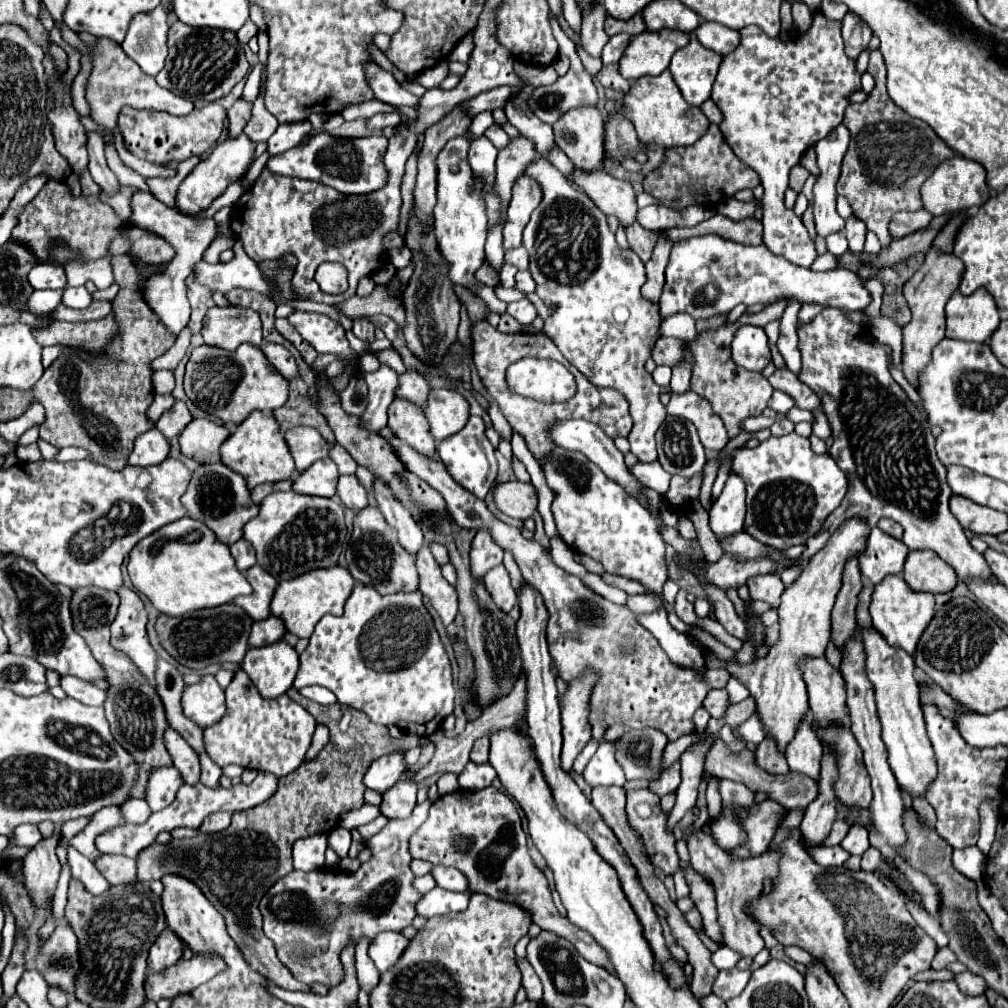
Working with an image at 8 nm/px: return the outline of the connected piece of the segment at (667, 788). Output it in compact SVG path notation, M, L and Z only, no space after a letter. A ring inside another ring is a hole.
M677 761L661 775L661 779L649 783L649 791L653 791L657 797L663 797L663 795L675 791L679 781L681 781L681 777L679 777L679 761Z

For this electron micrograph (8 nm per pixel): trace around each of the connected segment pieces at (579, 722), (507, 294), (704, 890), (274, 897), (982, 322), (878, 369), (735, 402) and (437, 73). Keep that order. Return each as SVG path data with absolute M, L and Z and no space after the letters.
M589 671L579 681L569 683L569 691L561 699L561 723L563 723L563 751L561 751L561 767L571 773L575 757L581 749L591 741L589 715L585 713L585 703L589 701L589 693L593 689L593 681L597 681L597 673Z
M500 285L497 286L494 290L496 296L507 304L526 298L525 294L517 289L506 289Z
M693 869L687 871L685 875L689 887L691 887L691 899L695 903L695 907L701 911L703 915L703 925L705 925L705 935L709 939L713 939L715 943L723 945L723 937L721 937L721 927L717 923L717 907L715 907L715 891L709 883L705 883L705 879L699 873L693 873Z
M425 801L417 805L411 813L411 817L401 819L401 821L389 821L371 841L367 841L367 847L373 851L371 861L363 863L359 871L351 873L333 873L327 869L319 871L297 871L293 869L289 875L281 877L261 899L259 911L263 915L263 931L265 935L275 943L275 951L281 959L281 963L293 973L293 977L301 983L323 983L327 987L339 985L343 981L343 965L339 961L341 949L347 945L347 941L353 937L367 935L375 937L381 931L401 931L403 927L411 925L415 919L415 909L413 905L417 903L419 893L413 889L413 873L409 869L411 855L409 855L409 837L419 829L419 825L425 821L427 811L431 807L431 801Z
M979 289L973 295L961 295L959 291L953 293L947 307L947 337L961 339L961 341L985 341L993 335L999 327L999 309L985 293Z
M825 309L819 317L813 317L807 325L801 325L799 329L797 329L797 337L799 337L799 351L801 351L801 357L803 357L803 369L801 369L801 373L799 373L799 381L803 381L809 389L813 389L817 395L819 395L819 399L821 399L821 409L823 409L823 413L827 415L827 419L829 419L829 425L831 425L831 437L833 437L833 445L829 447L829 455L835 459L835 463L843 469L843 473L847 475L847 479L849 479L849 491L847 491L847 495L845 495L845 499L843 499L843 503L835 509L835 513L833 513L833 517L829 517L829 521L825 521L825 525L821 527L821 533L817 533L817 535L813 535L813 537L809 537L809 541L805 543L805 551L803 551L803 555L799 555L797 557L797 563L807 563L817 551L821 551L823 547L825 547L825 543L829 541L829 537L847 521L847 519L851 519L851 517L861 517L871 529L877 525L877 521L879 519L883 519L883 517L889 517L889 519L893 519L893 521L897 521L897 523L901 523L903 525L903 529L905 529L905 535L903 535L903 543L909 547L909 549L931 549L931 551L935 551L943 561L947 561L955 571L957 571L957 577L959 577L959 581L967 581L969 577L985 577L985 581L995 581L995 577L991 575L991 571L989 571L989 565L987 565L987 561L983 559L983 555L981 553L977 553L971 545L969 545L969 539L965 537L965 531L963 531L963 527L959 525L959 521L953 517L953 513L949 511L949 499L951 499L951 487L947 485L947 479L945 479L945 475L947 475L947 469L945 469L945 465L937 459L937 453L935 453L935 437L931 435L931 425L929 425L929 421L927 421L927 417L923 415L923 411L905 395L905 391L893 381L893 377L891 377L891 373L889 373L889 369L887 369L887 363L889 363L889 353L891 353L891 349L887 347L887 345L879 345L873 337L871 337L871 333L863 333L865 329L861 327L861 325L855 325L855 323L851 323L839 309Z
M775 301L769 307L765 307L761 313L745 313L739 317L739 321L735 323L727 323L721 325L715 331L703 331L697 333L697 337L693 341L681 341L681 339L673 339L673 337L659 337L655 347L653 347L653 359L657 365L669 365L675 367L683 361L685 351L691 351L693 357L693 373L691 373L691 391L699 393L703 399L707 399L713 407L713 411L723 419L729 437L735 437L737 433L741 433L739 425L743 419L747 417L755 417L761 415L763 409L767 407L767 401L773 393L773 387L769 385L769 381L761 375L761 373L751 373L743 367L739 367L733 357L731 357L731 341L735 331L741 325L767 325L773 319L779 319L785 311L785 301Z
M443 61L443 63L439 63L439 65L435 65L435 67L427 69L427 71L423 71L423 73L415 79L415 83L421 83L423 87L433 87L433 85L439 85L447 75L449 75L449 71L447 71L447 61Z

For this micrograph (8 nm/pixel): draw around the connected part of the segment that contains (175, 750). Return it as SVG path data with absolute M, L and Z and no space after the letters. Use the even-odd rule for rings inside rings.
M173 729L165 731L165 745L173 757L173 765L185 777L185 783L195 785L199 781L199 771L201 771L197 753L191 749L191 745L181 735L173 733Z

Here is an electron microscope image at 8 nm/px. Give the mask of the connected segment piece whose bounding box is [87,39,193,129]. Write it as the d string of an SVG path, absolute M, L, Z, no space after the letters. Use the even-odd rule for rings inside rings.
M99 39L99 45L91 49L93 49L93 73L87 83L87 101L91 105L93 121L97 121L99 125L105 125L107 129L115 129L119 111L123 107L153 109L171 115L187 115L193 111L193 103L189 99L177 97L167 89L161 89L153 77L141 73L141 69L137 69L137 65L133 65L133 61L125 57L125 51L115 41Z

